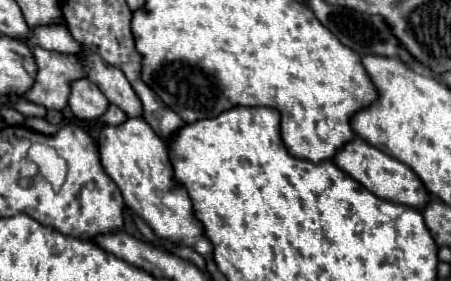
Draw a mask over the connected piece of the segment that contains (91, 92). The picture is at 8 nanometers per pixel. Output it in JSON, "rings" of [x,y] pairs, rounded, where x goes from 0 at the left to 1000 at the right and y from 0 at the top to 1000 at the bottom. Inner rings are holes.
{"rings":[[[173,281],[160,295],[160,331],[151,352],[155,395],[177,423],[217,423],[239,388],[239,352],[231,331],[195,281]]]}

